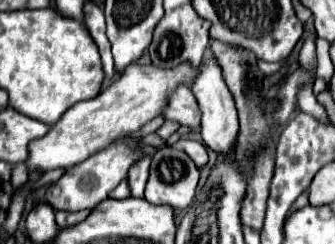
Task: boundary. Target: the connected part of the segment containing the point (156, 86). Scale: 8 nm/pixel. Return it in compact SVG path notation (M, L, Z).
M138 63L128 65L124 73L110 83L108 89L104 89L94 99L78 101L62 115L62 119L56 125L50 127L50 131L44 137L34 139L28 145L28 159L24 161L28 173L68 169L84 161L88 155L96 153L98 149L106 147L116 137L140 131L142 125L146 125L150 119L154 119L164 111L170 93L180 83L192 83L196 75L198 69L190 67L188 63L182 63L174 69L158 69L154 65L138 65Z

